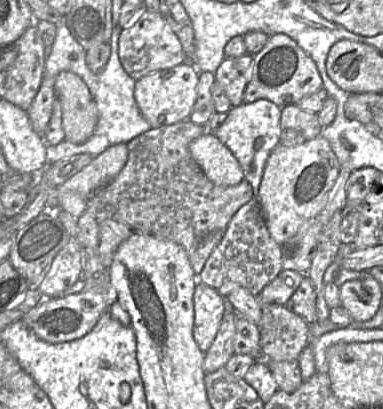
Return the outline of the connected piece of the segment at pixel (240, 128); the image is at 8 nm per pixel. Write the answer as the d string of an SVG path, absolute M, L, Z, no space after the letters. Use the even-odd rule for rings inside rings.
M258 99L251 103L242 103L232 107L224 122L215 130L206 124L202 125L205 133L212 132L234 155L239 162L244 179L252 188L253 196L258 196L266 161L272 150L279 144L281 108L266 99Z

